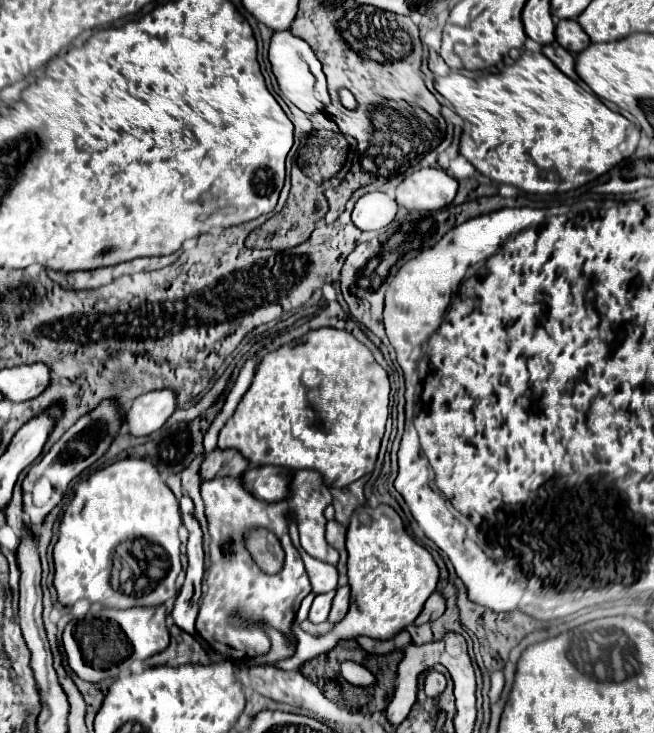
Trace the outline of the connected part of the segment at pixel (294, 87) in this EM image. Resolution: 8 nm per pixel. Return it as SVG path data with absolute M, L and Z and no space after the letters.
M284 30L284 32L274 32L272 36L272 42L270 42L270 64L272 64L272 72L278 80L278 86L282 90L282 94L296 106L300 108L304 114L316 114L316 112L322 112L328 104L330 104L330 96L328 96L328 90L320 84L316 84L316 76L312 74L310 66L304 62L300 50L310 50L310 46L298 38L298 36L292 36L290 30Z

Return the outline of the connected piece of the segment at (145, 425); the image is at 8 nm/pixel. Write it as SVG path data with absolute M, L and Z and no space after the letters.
M156 390L138 396L132 406L124 408L124 426L132 436L148 436L162 428L174 412L174 392Z

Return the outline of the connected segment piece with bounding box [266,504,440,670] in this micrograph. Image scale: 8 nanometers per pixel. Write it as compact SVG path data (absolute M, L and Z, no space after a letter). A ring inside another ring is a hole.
M380 504L376 508L362 506L352 514L348 524L346 548L348 548L348 580L352 588L350 610L346 618L340 624L336 624L330 634L320 638L302 632L298 622L295 621L293 630L298 636L296 652L286 660L266 666L276 666L282 670L300 670L300 666L310 658L316 658L318 654L334 648L340 638L370 636L376 640L390 640L418 618L418 614L424 608L424 602L436 590L440 570L432 554L408 536L398 512L386 504ZM362 512L370 516L370 524L360 522Z

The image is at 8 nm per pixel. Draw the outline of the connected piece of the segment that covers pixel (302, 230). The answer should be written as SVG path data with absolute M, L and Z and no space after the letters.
M298 166L292 168L292 190L288 196L286 206L282 208L280 214L274 214L268 218L260 228L256 228L248 238L246 246L248 248L272 248L272 250L286 250L302 244L306 238L310 238L318 218L324 218L328 212L328 200L324 196L326 184L324 182L314 182L310 176L306 176Z

